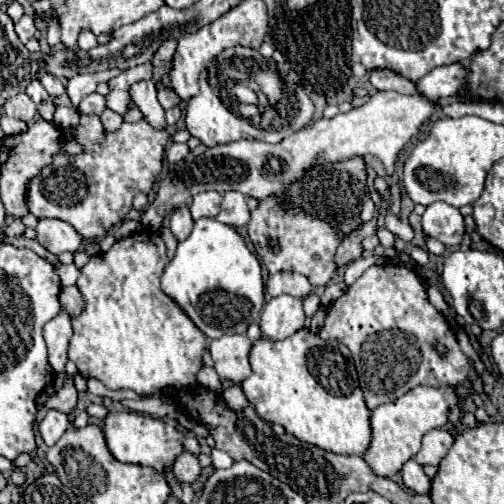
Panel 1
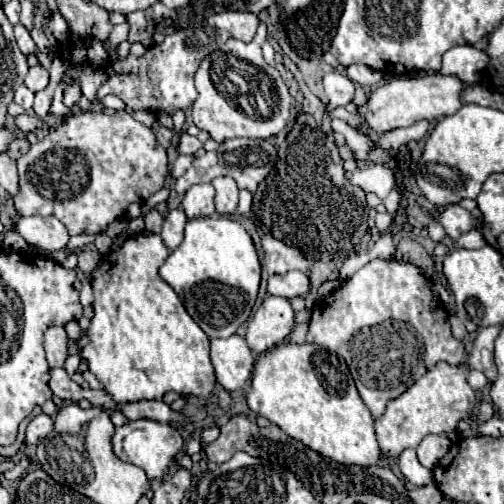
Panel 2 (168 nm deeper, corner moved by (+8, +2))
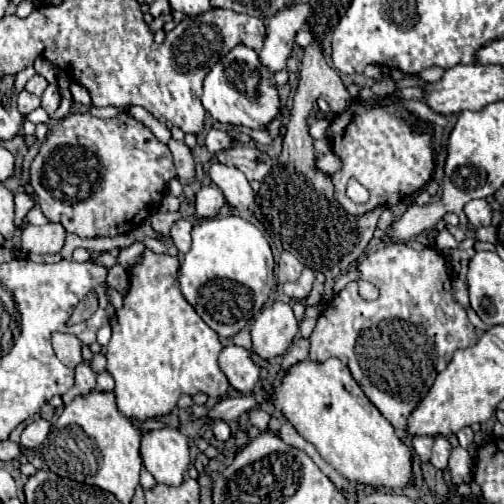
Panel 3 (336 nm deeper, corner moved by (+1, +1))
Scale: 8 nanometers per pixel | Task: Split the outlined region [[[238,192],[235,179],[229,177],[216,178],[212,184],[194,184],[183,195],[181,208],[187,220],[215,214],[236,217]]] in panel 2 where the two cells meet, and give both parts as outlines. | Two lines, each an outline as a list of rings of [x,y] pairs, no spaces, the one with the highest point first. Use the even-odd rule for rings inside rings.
[[[220,177],[212,181],[215,189],[215,214],[236,217],[239,189],[235,179]]]
[[[210,183],[194,184],[183,195],[181,208],[187,220],[215,215],[215,189]]]

